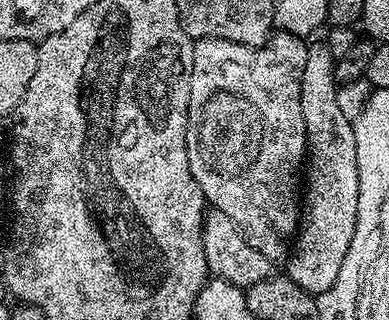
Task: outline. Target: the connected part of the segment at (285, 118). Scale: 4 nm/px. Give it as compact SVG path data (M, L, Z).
M276 32L263 46L247 46L221 38L198 38L192 44L192 75L190 76L190 104L188 105L188 123L186 124L186 156L190 160L190 172L202 188L204 201L209 207L226 212L230 220L244 234L244 238L258 252L267 256L273 264L287 259L290 243L297 233L302 213L302 167L306 162L308 141L306 140L306 120L302 120L302 72L306 65L306 52L309 43L299 34Z

